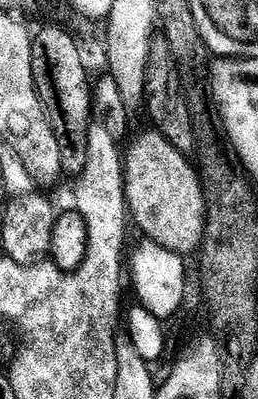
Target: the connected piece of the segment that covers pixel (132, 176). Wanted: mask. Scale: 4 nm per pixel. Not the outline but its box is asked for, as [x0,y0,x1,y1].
[124,128,206,251]

